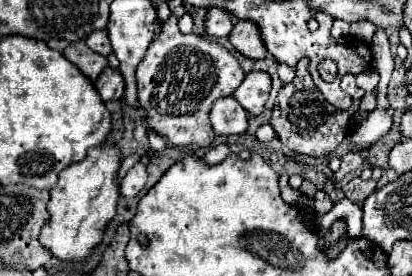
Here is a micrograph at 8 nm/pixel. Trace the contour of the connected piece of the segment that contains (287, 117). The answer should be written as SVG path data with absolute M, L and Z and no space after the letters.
M302 59L298 63L294 81L288 85L282 85L276 101L278 101L278 109L274 109L270 125L274 127L278 139L296 153L310 155L310 157L326 157L348 135L352 111L332 109L332 105L324 99L324 95L318 91L318 87L314 85L308 73L308 59Z

